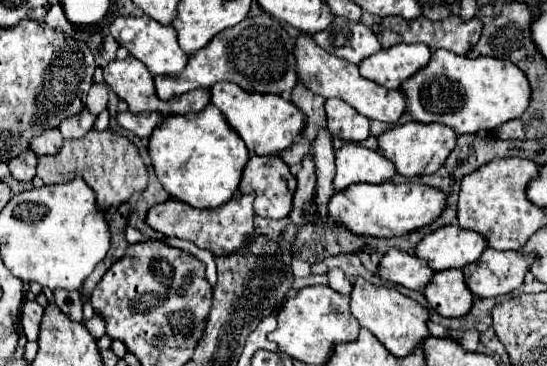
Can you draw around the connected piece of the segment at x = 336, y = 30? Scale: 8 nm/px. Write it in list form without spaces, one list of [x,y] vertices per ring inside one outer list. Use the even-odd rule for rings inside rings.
[[[334,17],[332,25],[314,35],[314,41],[328,53],[342,57],[354,65],[362,63],[366,57],[382,49],[378,37],[370,27],[360,21],[346,21],[344,17]]]

